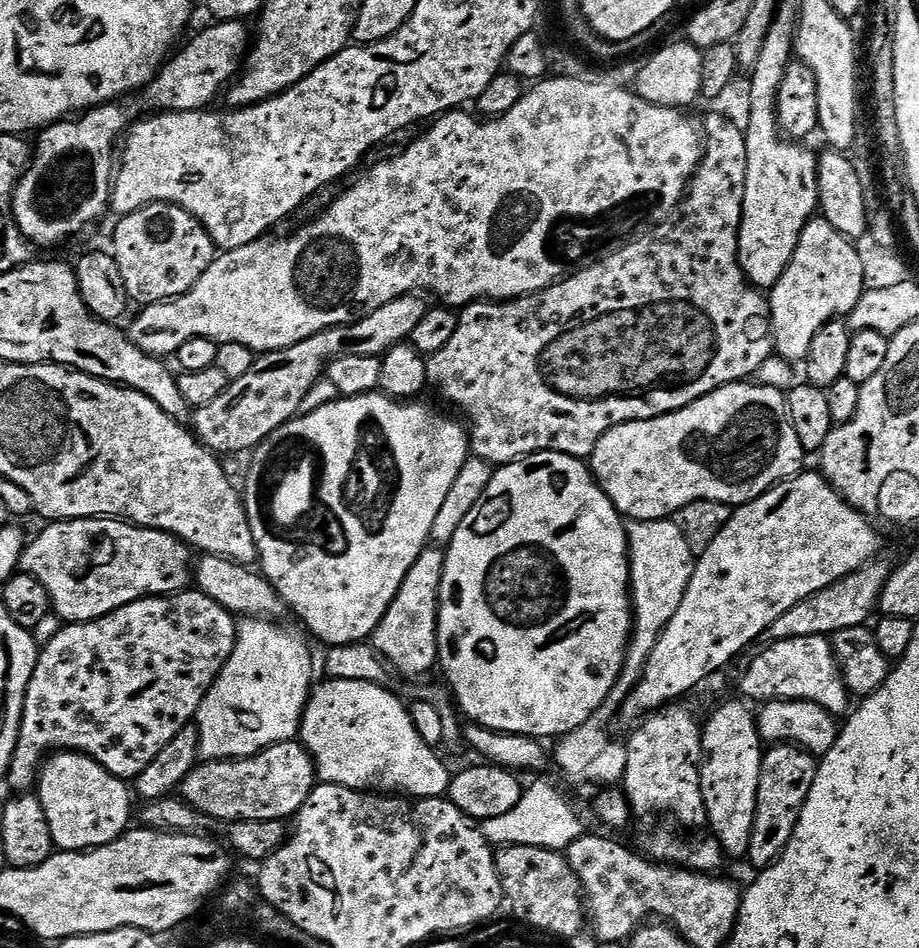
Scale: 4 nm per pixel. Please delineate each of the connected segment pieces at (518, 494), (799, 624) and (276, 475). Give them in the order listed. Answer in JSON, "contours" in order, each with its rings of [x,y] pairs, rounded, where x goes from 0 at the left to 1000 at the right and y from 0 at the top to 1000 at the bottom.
{"contours":[[[[582,477],[582,478],[581,478],[581,479],[577,479],[577,480],[576,480],[576,481],[567,481],[567,482],[565,482],[565,483],[563,483],[563,484],[559,484],[559,485],[557,485],[557,486],[556,486],[556,487],[555,487],[555,488],[553,488],[553,489],[546,489],[546,491],[543,491],[543,493],[541,493],[541,494],[540,494],[540,495],[539,495],[539,497],[536,497],[536,499],[535,499],[535,503],[534,503],[534,504],[533,504],[533,508],[532,508],[532,512],[531,512],[531,513],[529,513],[529,515],[528,515],[528,519],[527,519],[527,520],[526,520],[526,521],[524,521],[524,523],[523,523],[523,524],[522,524],[522,525],[520,525],[520,527],[519,527],[519,530],[517,530],[517,532],[516,532],[516,534],[515,534],[515,537],[514,537],[514,538],[511,538],[511,540],[510,540],[510,542],[508,542],[508,543],[507,543],[507,546],[505,546],[505,547],[503,547],[503,553],[502,553],[502,554],[501,554],[501,555],[498,555],[498,557],[497,557],[497,559],[496,559],[496,560],[495,560],[495,562],[494,562],[494,565],[493,565],[493,570],[492,570],[492,571],[491,571],[491,572],[489,572],[489,574],[487,574],[487,575],[486,575],[486,577],[485,577],[485,581],[484,581],[484,582],[483,582],[483,600],[482,600],[482,601],[481,601],[481,614],[480,614],[480,615],[479,615],[479,651],[478,651],[478,652],[477,652],[477,673],[478,673],[478,674],[479,674],[479,691],[478,691],[478,693],[477,693],[477,700],[478,700],[478,704],[479,704],[479,705],[480,705],[480,706],[481,706],[481,705],[482,705],[482,704],[483,704],[483,705],[484,705],[484,707],[485,707],[485,708],[487,708],[487,717],[489,717],[489,719],[490,719],[490,720],[492,720],[492,730],[493,730],[493,732],[494,732],[494,733],[496,733],[496,736],[495,736],[495,735],[494,735],[494,738],[495,738],[495,742],[496,742],[496,743],[497,743],[497,744],[498,744],[498,747],[499,747],[499,750],[501,750],[501,751],[502,751],[502,752],[504,752],[504,754],[505,754],[505,755],[506,755],[506,753],[507,753],[507,754],[509,754],[509,755],[510,755],[510,756],[509,756],[509,757],[508,757],[508,758],[509,758],[509,759],[510,759],[510,761],[514,761],[514,762],[517,762],[517,763],[519,763],[519,764],[521,764],[521,765],[522,765],[522,767],[524,767],[524,768],[535,768],[535,769],[536,769],[536,770],[539,770],[539,772],[558,772],[558,773],[559,773],[559,774],[564,774],[564,775],[565,775],[565,776],[581,776],[581,777],[584,777],[584,778],[593,778],[593,777],[592,777],[592,776],[605,776],[605,777],[604,777],[604,778],[613,778],[613,777],[615,777],[615,776],[617,776],[617,775],[618,775],[618,773],[620,773],[620,772],[627,772],[627,771],[629,771],[629,770],[630,770],[630,769],[631,769],[631,768],[632,768],[632,767],[633,767],[633,766],[634,766],[634,765],[635,765],[635,764],[638,764],[638,763],[640,763],[640,761],[641,761],[641,759],[643,759],[643,758],[645,758],[645,756],[647,756],[647,755],[649,755],[649,754],[650,754],[650,752],[652,752],[652,750],[653,750],[653,748],[654,748],[654,747],[656,747],[656,746],[658,746],[658,744],[661,744],[661,743],[662,743],[662,733],[664,733],[664,731],[666,731],[666,727],[667,727],[667,726],[669,726],[669,725],[670,725],[670,719],[671,719],[671,717],[674,717],[674,715],[675,715],[675,709],[676,709],[676,708],[677,708],[677,707],[678,707],[678,706],[679,706],[679,694],[680,694],[680,692],[682,692],[682,691],[683,691],[683,680],[684,680],[684,678],[686,678],[686,676],[687,676],[687,674],[688,674],[688,659],[689,659],[689,657],[690,657],[690,640],[689,640],[689,638],[688,638],[688,630],[687,630],[687,628],[686,628],[686,588],[684,588],[684,585],[683,585],[683,557],[682,557],[682,556],[681,556],[681,549],[680,549],[680,545],[678,545],[678,544],[676,544],[676,543],[675,543],[675,539],[674,539],[674,538],[672,538],[672,537],[670,537],[670,535],[668,535],[668,533],[667,533],[667,532],[666,532],[666,526],[665,526],[665,525],[663,525],[663,524],[662,524],[662,522],[659,522],[659,520],[657,520],[657,516],[656,516],[656,515],[654,515],[654,514],[653,514],[653,512],[652,512],[652,511],[650,511],[650,509],[649,509],[649,504],[647,504],[647,502],[645,502],[645,501],[644,501],[644,499],[643,499],[643,497],[642,497],[642,494],[641,494],[641,491],[640,491],[640,489],[639,489],[639,488],[637,488],[637,486],[635,486],[635,485],[634,485],[634,484],[632,484],[632,482],[630,482],[630,481],[621,481],[621,480],[620,480],[620,479],[612,479],[612,478],[610,478],[610,477]]],[[[946,594],[943,597],[927,603],[921,610],[899,618],[899,622],[890,622],[890,627],[881,627],[868,639],[860,639],[847,656],[842,656],[834,668],[837,676],[859,675],[860,673],[877,673],[878,671],[904,672],[922,662],[935,662],[950,653],[949,645],[954,645],[958,636],[958,623],[966,612],[967,596]]],[[[412,411],[396,418],[366,420],[346,432],[313,443],[303,454],[295,456],[273,478],[274,491],[270,494],[270,507],[263,511],[263,526],[266,539],[270,541],[272,559],[276,559],[279,585],[285,607],[299,618],[300,626],[309,632],[310,638],[317,645],[319,641],[345,673],[354,675],[357,681],[399,676],[399,671],[417,659],[420,643],[424,635],[429,635],[446,597],[450,597],[461,579],[467,577],[472,549],[511,482],[511,460],[506,448],[499,442],[496,444],[482,439],[477,431],[466,426],[453,425],[457,424],[433,422]]]]}

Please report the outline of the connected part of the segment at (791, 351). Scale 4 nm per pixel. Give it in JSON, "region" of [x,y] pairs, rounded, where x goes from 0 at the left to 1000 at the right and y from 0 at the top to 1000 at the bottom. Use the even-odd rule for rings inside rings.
{"region":[[[885,230],[873,243],[864,272],[838,305],[840,326],[840,362],[843,374],[859,382],[879,379],[881,361],[899,340],[922,334],[941,310],[938,275],[930,256],[917,249],[903,234]]]}

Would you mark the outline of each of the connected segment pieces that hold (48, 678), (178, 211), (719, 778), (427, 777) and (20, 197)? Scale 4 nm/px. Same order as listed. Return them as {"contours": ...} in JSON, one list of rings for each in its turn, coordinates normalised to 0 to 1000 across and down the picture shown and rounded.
{"contours":[[[[201,622],[189,624],[185,629],[157,629],[152,633],[141,635],[120,648],[115,648],[109,654],[96,654],[92,658],[69,659],[66,667],[61,667],[52,675],[52,680],[42,685],[39,693],[39,707],[35,712],[35,718],[30,725],[30,732],[26,737],[26,756],[22,763],[22,777],[20,787],[15,791],[15,800],[9,809],[7,826],[13,833],[30,833],[40,826],[53,795],[62,791],[77,791],[106,802],[121,819],[129,819],[132,823],[139,825],[149,820],[152,814],[166,804],[169,797],[196,770],[210,763],[213,750],[224,736],[229,724],[235,718],[235,712],[242,707],[242,703],[250,694],[250,690],[257,680],[257,664],[259,654],[254,647],[248,646],[233,631],[229,631],[217,622]]],[[[161,215],[146,219],[140,228],[132,228],[126,236],[126,263],[124,269],[128,284],[133,287],[133,296],[140,313],[145,318],[152,316],[153,322],[171,321],[173,316],[189,316],[202,310],[220,293],[220,289],[231,280],[237,263],[231,256],[229,247],[218,233],[212,232],[203,222],[193,215]]],[[[805,738],[790,739],[770,761],[765,761],[762,782],[766,796],[762,808],[762,828],[774,881],[783,887],[793,904],[810,905],[814,902],[820,876],[827,813],[834,789],[827,778],[824,756],[808,743],[811,739]]],[[[347,720],[331,747],[324,774],[344,804],[345,820],[392,834],[482,841],[493,815],[452,768],[445,744],[412,720],[372,725],[376,726],[356,726]]],[[[134,109],[110,110],[92,117],[86,124],[62,127],[38,145],[39,156],[37,152],[30,176],[27,177],[26,185],[23,186],[17,203],[13,207],[13,225],[17,236],[22,241],[22,246],[36,258],[65,257],[69,253],[85,248],[90,241],[98,239],[113,223],[119,223],[120,212],[124,206],[122,164],[128,160],[128,149],[136,142],[141,131],[139,118],[131,110]]]]}

